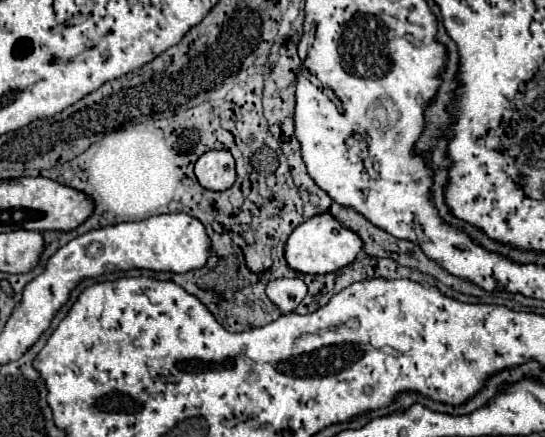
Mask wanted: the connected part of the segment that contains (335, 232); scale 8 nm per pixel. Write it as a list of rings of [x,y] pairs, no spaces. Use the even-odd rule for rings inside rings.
[[[330,214],[314,216],[306,222],[302,222],[288,238],[284,248],[284,258],[288,266],[302,274],[330,274],[344,266],[348,266],[356,254],[362,250],[362,240],[342,224],[334,222]]]

